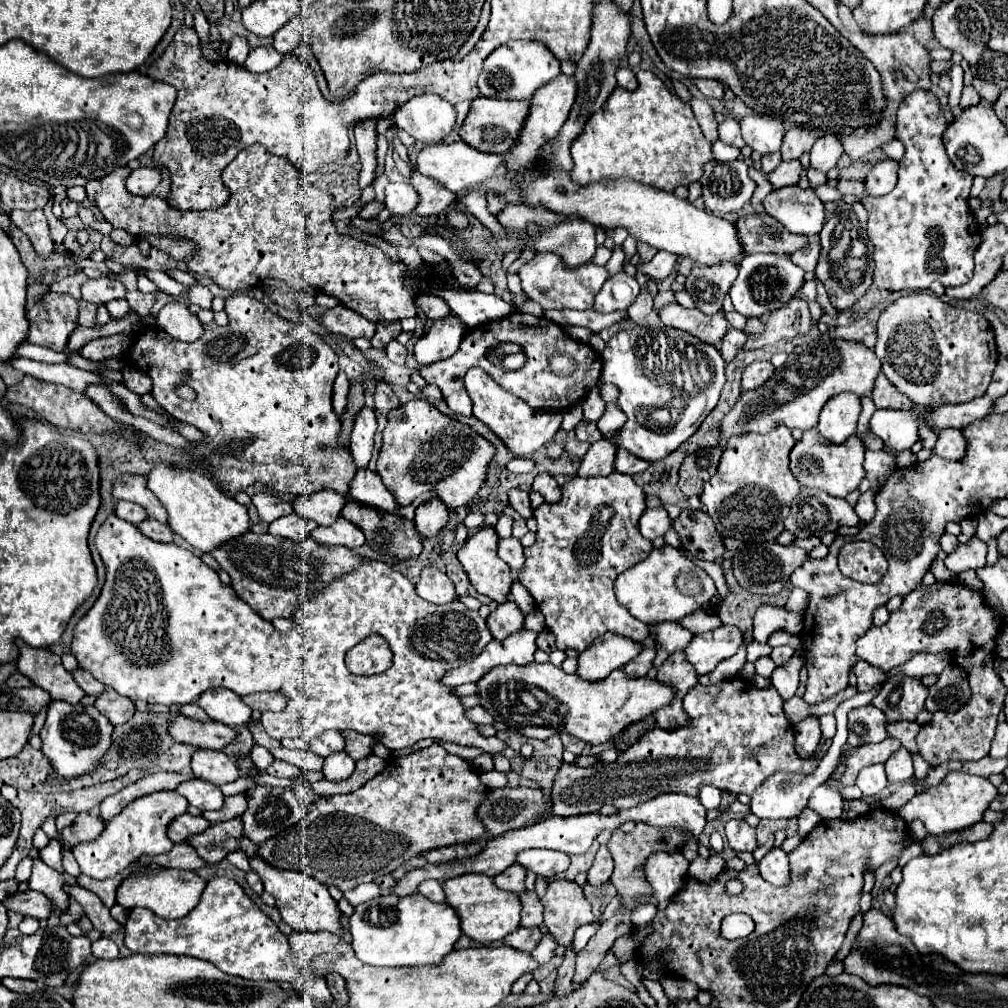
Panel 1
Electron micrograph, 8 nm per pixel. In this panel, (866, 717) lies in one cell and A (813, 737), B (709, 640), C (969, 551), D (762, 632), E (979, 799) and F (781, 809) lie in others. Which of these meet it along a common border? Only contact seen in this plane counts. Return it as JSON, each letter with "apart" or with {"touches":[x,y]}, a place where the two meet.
{"A":"apart","B":"apart","C":"apart","D":"apart","E":"apart","F":{"touches":[847,723]}}

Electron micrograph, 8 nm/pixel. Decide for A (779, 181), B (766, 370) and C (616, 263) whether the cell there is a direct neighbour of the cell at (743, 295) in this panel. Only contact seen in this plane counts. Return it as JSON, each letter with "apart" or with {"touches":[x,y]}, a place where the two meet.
{"A":"apart","B":"apart","C":"apart"}

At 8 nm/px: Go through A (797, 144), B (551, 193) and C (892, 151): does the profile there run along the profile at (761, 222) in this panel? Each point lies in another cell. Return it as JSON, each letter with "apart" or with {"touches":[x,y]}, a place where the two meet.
{"A":"apart","B":{"touches":[739,239]},"C":"apart"}

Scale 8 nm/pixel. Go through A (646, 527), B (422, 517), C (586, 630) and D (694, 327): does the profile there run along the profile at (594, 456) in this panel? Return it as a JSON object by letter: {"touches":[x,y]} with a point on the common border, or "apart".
{"A":"apart","B":"apart","C":{"touches":[594,476]},"D":"apart"}

